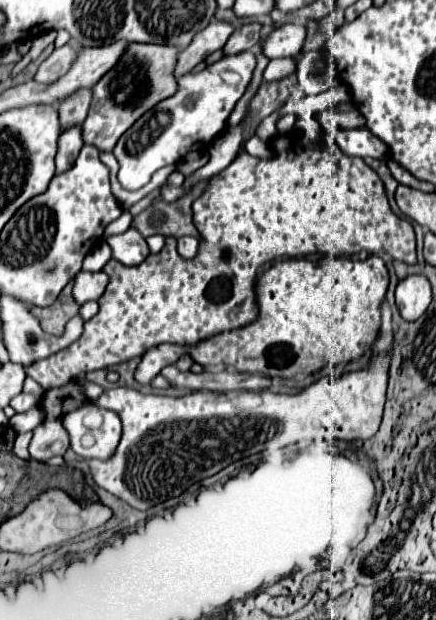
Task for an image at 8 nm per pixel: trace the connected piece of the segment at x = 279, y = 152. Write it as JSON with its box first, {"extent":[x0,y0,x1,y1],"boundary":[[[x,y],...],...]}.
{"extent":[27,134,417,392],"boundary":[[[291,134],[278,135],[273,140],[272,148],[271,158],[255,158],[247,152],[241,152],[231,166],[209,180],[207,190],[193,202],[193,222],[202,239],[197,258],[183,260],[177,254],[176,239],[170,236],[166,237],[165,246],[159,254],[147,256],[139,266],[125,268],[117,260],[111,260],[105,266],[111,282],[105,294],[99,298],[99,312],[85,322],[83,336],[69,348],[33,362],[27,370],[45,392],[49,388],[65,386],[69,380],[79,378],[79,374],[109,368],[135,356],[143,356],[151,346],[195,346],[197,342],[221,332],[251,324],[259,314],[255,300],[257,270],[275,258],[297,258],[315,252],[329,256],[351,256],[367,250],[369,254],[387,252],[395,260],[417,264],[417,242],[411,222],[399,218],[391,210],[383,180],[361,158],[345,158],[331,138],[319,144],[303,146],[295,144]]]}

